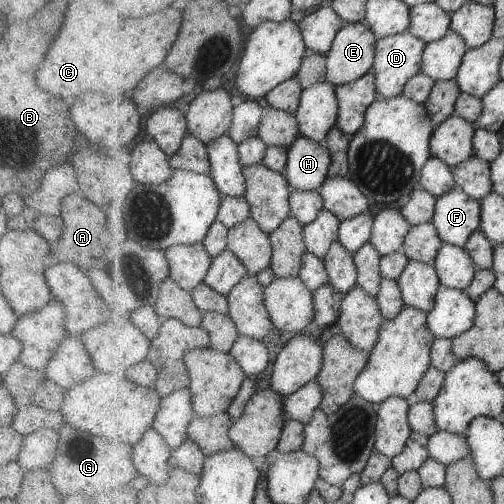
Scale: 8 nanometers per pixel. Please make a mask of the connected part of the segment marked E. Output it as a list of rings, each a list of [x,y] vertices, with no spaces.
[[[365,23],[343,28],[326,55],[326,76],[336,88],[347,85],[370,73],[376,60],[378,39]]]

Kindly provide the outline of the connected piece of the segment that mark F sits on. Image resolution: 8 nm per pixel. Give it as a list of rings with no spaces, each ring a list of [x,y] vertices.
[[[462,189],[437,199],[433,223],[443,243],[463,247],[481,225],[481,204]]]

